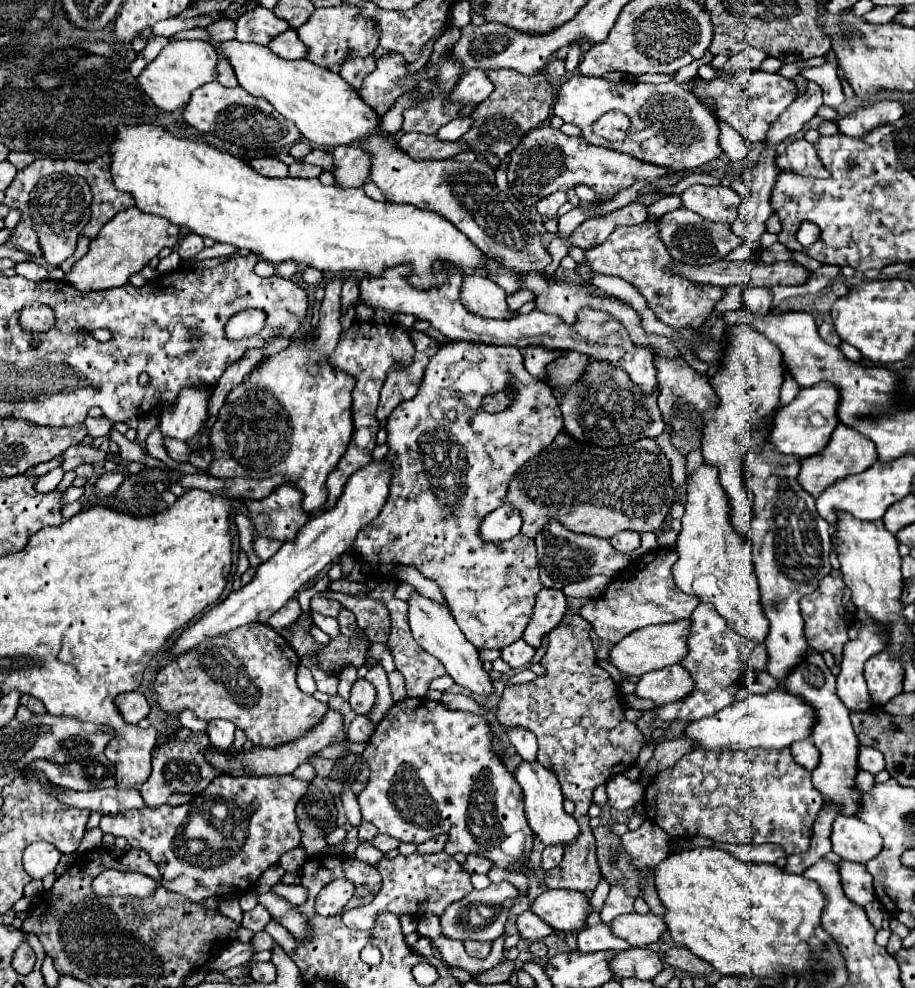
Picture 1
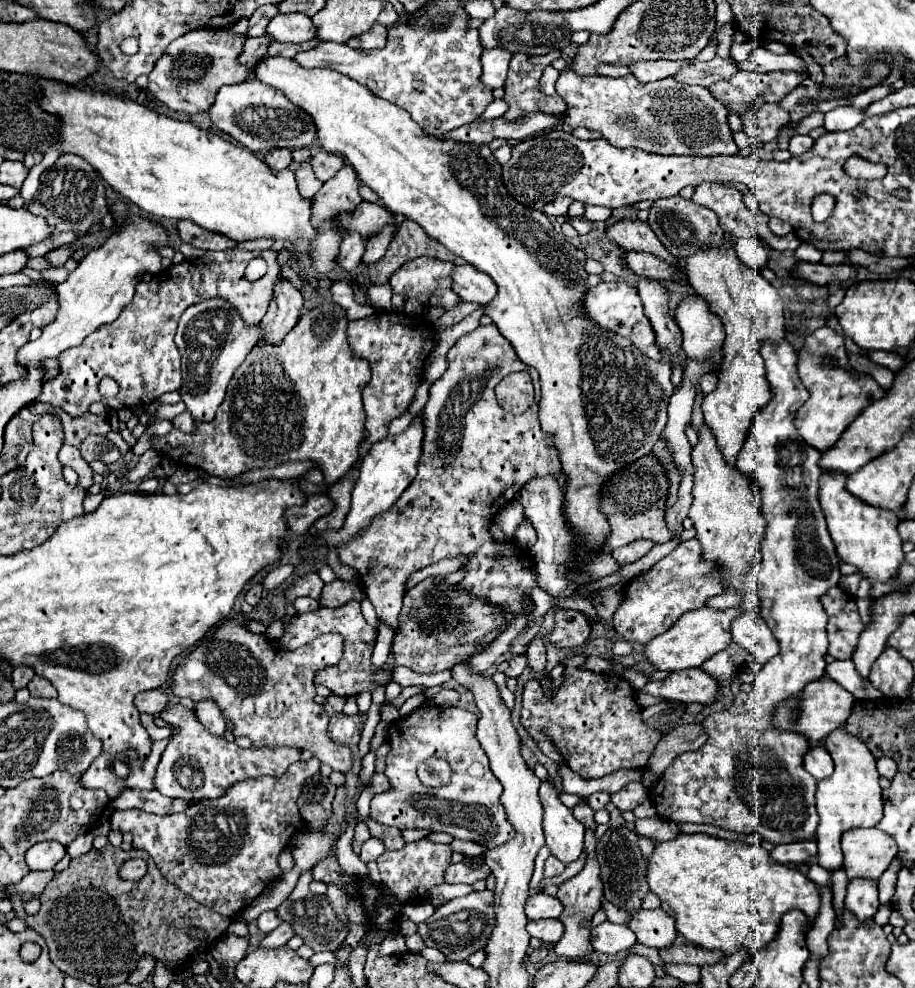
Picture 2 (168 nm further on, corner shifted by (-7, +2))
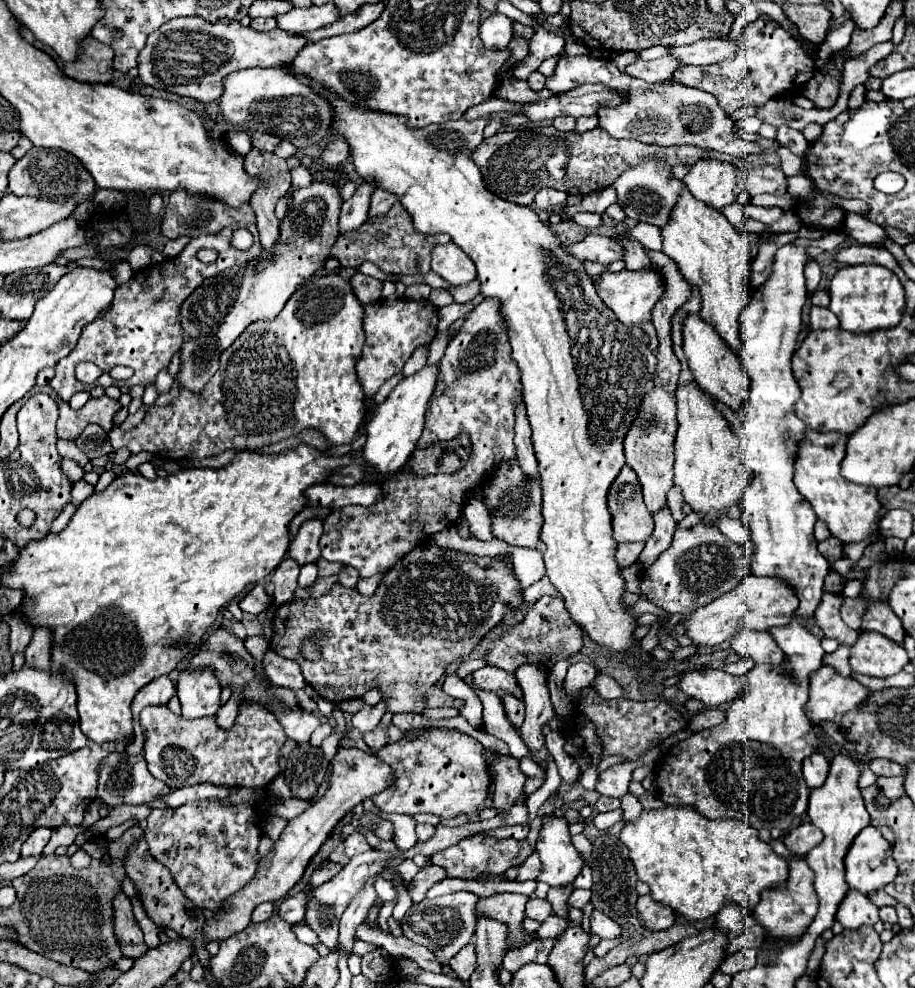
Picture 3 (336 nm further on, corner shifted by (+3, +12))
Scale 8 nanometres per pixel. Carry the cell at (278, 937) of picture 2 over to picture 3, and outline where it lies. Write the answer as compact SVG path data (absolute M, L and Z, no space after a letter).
M300 892L296 896L284 898L280 904L280 916L288 924L298 924L304 920L304 904L306 904L306 892Z

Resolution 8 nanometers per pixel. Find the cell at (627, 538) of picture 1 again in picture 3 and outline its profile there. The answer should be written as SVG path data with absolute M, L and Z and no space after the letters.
M626 542L626 544L618 544L616 548L616 562L620 566L630 566L636 562L638 554L642 552L644 544L642 542Z

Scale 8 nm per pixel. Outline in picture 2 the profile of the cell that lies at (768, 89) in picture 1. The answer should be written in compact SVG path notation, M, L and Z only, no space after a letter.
M764 104L758 110L748 112L748 116L744 118L748 138L756 138L762 144L774 140L780 134L782 126L790 124L792 124L790 114L782 110L778 104Z

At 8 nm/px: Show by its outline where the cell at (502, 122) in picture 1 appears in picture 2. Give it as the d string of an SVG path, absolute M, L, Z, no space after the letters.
M552 50L548 54L542 54L542 56L530 56L530 54L524 54L524 52L518 52L514 54L512 62L510 62L510 70L508 70L508 78L506 78L506 96L504 100L508 102L508 112L504 114L504 120L514 120L514 118L520 118L524 114L530 114L530 112L544 112L544 114L562 114L566 110L566 104L560 96L546 96L538 90L538 80L544 72L544 68L556 60L560 56L560 50Z

